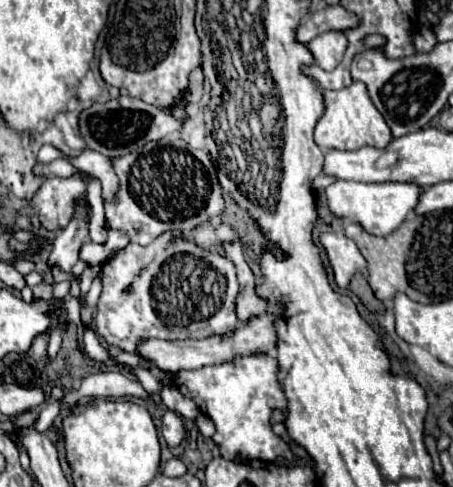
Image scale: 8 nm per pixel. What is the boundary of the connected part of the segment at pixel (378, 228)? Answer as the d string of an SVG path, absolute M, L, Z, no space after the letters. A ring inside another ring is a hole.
M336 180L328 186L328 210L334 218L348 218L360 224L372 236L386 236L394 232L414 210L420 198L420 186L416 184L400 184L400 182L384 182L384 184L364 184L354 180Z

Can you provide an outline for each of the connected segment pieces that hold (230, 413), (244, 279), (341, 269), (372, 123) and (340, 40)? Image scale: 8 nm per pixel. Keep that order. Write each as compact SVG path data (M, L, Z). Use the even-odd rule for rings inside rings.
M248 356L238 358L234 362L222 366L204 366L200 370L186 370L164 374L158 368L150 368L158 382L170 380L186 398L194 400L198 408L208 414L216 426L214 442L220 448L222 458L232 460L236 454L242 454L246 460L264 460L272 462L278 456L286 460L296 460L296 454L290 450L280 436L272 432L272 410L280 408L288 410L288 400L282 392L282 384L278 380L278 360L274 356Z
M238 242L226 244L224 246L224 254L230 256L230 260L234 262L236 270L238 270L238 282L240 282L240 294L236 300L236 314L240 318L240 322L246 322L248 316L252 314L264 314L268 300L256 294L256 276L252 274L250 266L246 264L244 256L242 256L242 246Z
M322 232L318 236L318 242L324 246L328 262L334 272L334 282L340 288L346 288L350 278L356 274L356 270L366 272L366 260L356 248L356 244L346 238L344 234L336 232Z
M352 82L352 86L342 90L324 90L324 114L314 128L314 142L324 150L358 150L362 146L386 148L392 140L392 132L384 116L372 104L368 90L362 82Z
M322 32L322 36L316 36L312 42L306 44L310 54L314 56L314 64L324 70L334 70L346 52L348 40L344 32Z

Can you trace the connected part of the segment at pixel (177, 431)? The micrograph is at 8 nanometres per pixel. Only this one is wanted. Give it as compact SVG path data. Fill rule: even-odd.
M166 412L164 418L162 418L162 436L166 440L166 444L170 448L176 448L182 440L184 440L184 426L182 426L182 420L178 418L178 414L174 412Z

